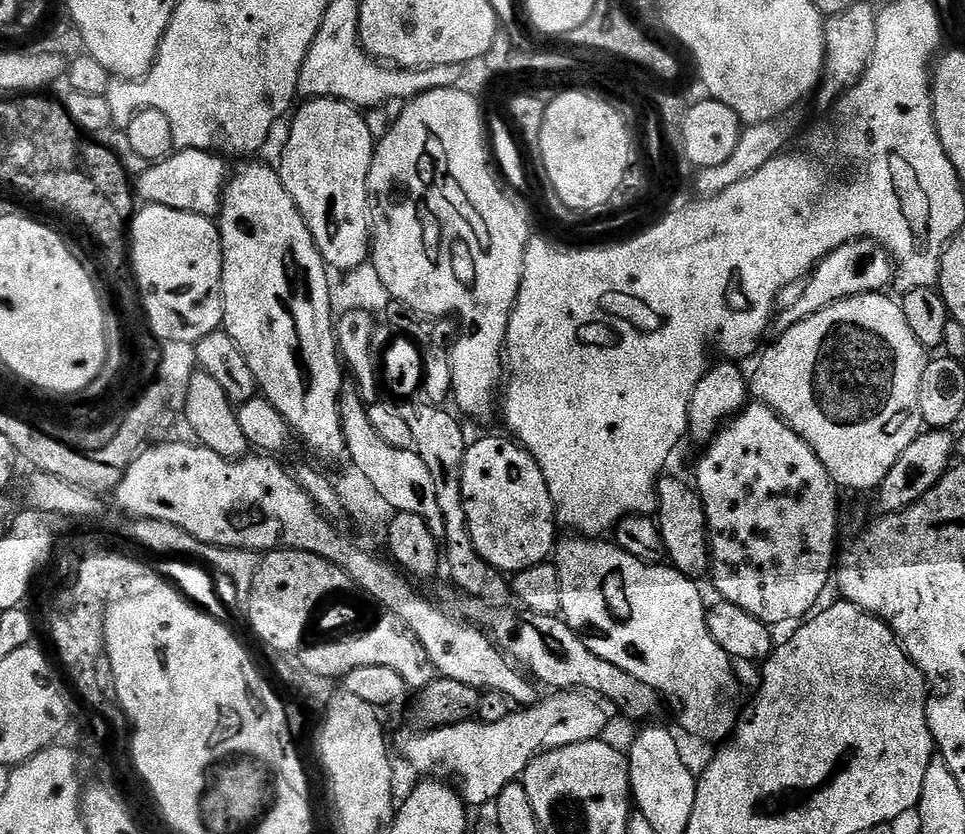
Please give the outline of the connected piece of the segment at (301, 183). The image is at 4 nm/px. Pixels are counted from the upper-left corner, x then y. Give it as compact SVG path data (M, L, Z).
M308 98L303 103L295 109L291 117L291 120L293 119L292 129L288 132L284 153L280 156L278 171L282 178L282 186L286 186L290 198L294 198L294 206L298 206L310 230L314 238L314 246L318 246L318 254L322 254L325 264L333 273L347 274L369 263L370 260L368 175L374 151L372 128L368 125L367 118L364 117L367 115L344 100Z

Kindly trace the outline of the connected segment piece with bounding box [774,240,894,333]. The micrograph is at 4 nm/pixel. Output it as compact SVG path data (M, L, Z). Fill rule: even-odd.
M851 240L843 244L831 254L821 260L799 285L800 293L781 307L774 317L774 328L777 333L790 330L798 322L810 318L815 312L829 308L834 302L845 300L851 296L870 296L880 294L884 288L894 280L894 265L892 257L880 244L874 240Z

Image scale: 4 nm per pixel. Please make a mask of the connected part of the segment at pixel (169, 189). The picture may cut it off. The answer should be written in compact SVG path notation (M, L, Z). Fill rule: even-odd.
M176 150L165 160L158 160L149 163L148 169L138 177L138 196L141 201L150 204L161 204L170 206L174 210L183 212L193 212L199 216L209 218L219 217L220 206L224 202L224 185L228 183L230 168L224 165L224 160L220 154L213 154L211 151L202 150Z

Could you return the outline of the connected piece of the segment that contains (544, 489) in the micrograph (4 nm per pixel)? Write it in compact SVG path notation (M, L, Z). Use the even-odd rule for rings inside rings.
M488 436L465 449L463 508L479 556L496 571L515 574L551 557L558 540L558 521L549 487L536 460L523 445L506 438Z

